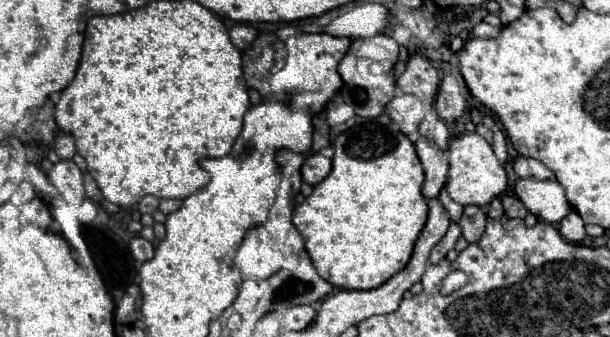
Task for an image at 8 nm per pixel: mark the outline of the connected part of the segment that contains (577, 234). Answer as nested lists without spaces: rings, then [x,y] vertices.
[[[570,210],[570,212],[568,212],[568,218],[564,218],[564,222],[558,224],[558,230],[560,230],[560,234],[562,234],[564,238],[568,238],[568,240],[572,240],[572,242],[578,242],[578,240],[582,240],[582,238],[586,236],[586,234],[584,234],[582,218],[580,218],[574,210]]]

